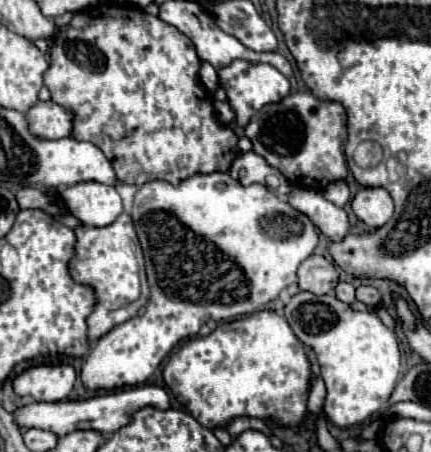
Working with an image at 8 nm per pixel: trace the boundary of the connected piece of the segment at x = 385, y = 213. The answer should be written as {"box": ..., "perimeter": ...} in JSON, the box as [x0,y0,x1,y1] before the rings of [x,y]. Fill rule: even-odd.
{"box":[351,188,393,228],"perimeter":[[[365,188],[357,192],[351,208],[369,228],[381,228],[393,216],[393,198],[383,188]]]}

